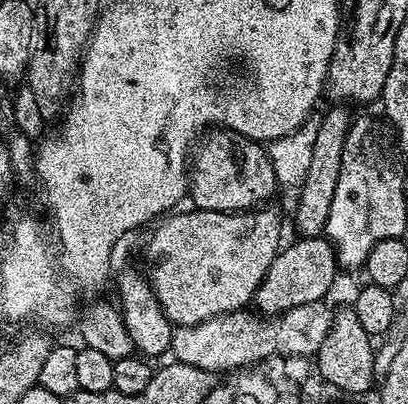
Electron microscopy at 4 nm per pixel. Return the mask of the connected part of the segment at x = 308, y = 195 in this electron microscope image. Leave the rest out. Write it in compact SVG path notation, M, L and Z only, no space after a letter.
M333 106L330 112L324 113L319 125L319 132L315 137L311 151L311 162L308 163L307 176L303 180L297 207L291 212L298 237L321 236L324 233L327 214L331 214L331 198L335 198L335 185L339 182L339 166L343 162L343 146L351 123L351 115L349 116L348 110L350 111L345 106Z

